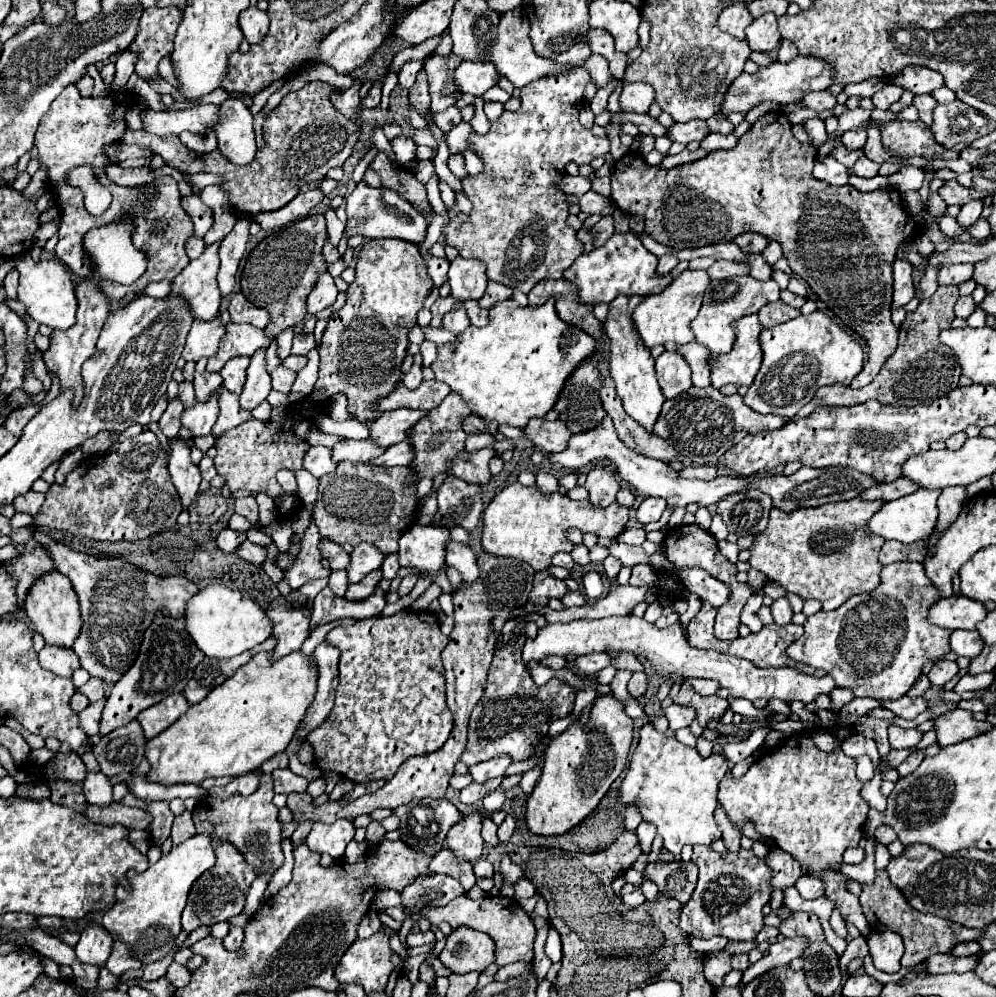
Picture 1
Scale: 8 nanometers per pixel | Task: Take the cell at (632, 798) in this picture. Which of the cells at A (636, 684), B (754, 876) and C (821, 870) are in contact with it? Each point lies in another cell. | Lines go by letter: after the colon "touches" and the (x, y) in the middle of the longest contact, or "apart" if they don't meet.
A: apart
B: touches (701, 844)
C: touches (718, 787)

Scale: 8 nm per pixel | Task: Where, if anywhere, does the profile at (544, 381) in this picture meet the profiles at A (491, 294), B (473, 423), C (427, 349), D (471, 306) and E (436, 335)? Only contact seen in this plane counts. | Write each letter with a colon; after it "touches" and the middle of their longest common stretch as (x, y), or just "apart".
A: touches (499, 302)
B: touches (479, 416)
C: touches (435, 356)
D: touches (483, 325)
E: touches (448, 342)

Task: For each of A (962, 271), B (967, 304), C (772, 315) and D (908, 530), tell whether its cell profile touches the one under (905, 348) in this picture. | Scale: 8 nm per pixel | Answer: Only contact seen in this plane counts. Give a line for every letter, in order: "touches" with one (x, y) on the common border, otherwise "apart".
A: touches (948, 284)
B: touches (954, 306)
C: apart
D: apart

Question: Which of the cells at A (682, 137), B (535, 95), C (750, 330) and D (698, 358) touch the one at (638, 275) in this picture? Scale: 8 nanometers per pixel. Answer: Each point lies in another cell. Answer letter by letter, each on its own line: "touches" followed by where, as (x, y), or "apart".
A: apart
B: touches (570, 265)
C: apart
D: apart

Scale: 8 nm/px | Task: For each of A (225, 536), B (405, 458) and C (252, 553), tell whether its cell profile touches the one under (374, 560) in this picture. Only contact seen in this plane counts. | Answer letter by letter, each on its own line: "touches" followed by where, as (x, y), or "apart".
A: apart
B: apart
C: apart

